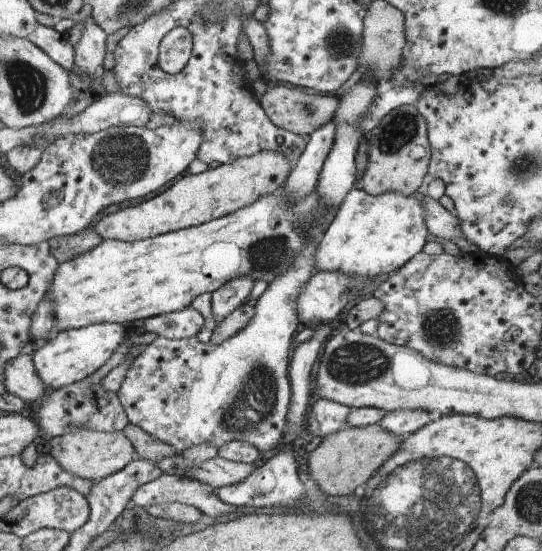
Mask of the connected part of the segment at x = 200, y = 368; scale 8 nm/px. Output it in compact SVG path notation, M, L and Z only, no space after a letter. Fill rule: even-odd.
M313 238L308 242L291 263L290 269L268 284L254 306L254 317L234 337L220 345L202 343L196 336L182 339L160 337L145 346L128 367L127 377L117 393L129 423L172 445L176 454L202 443L219 448L232 441L245 441L254 445L260 453L278 447L282 433L286 433L284 417L290 405L288 355L300 319L299 298L317 272L316 250L319 249L319 240Z

